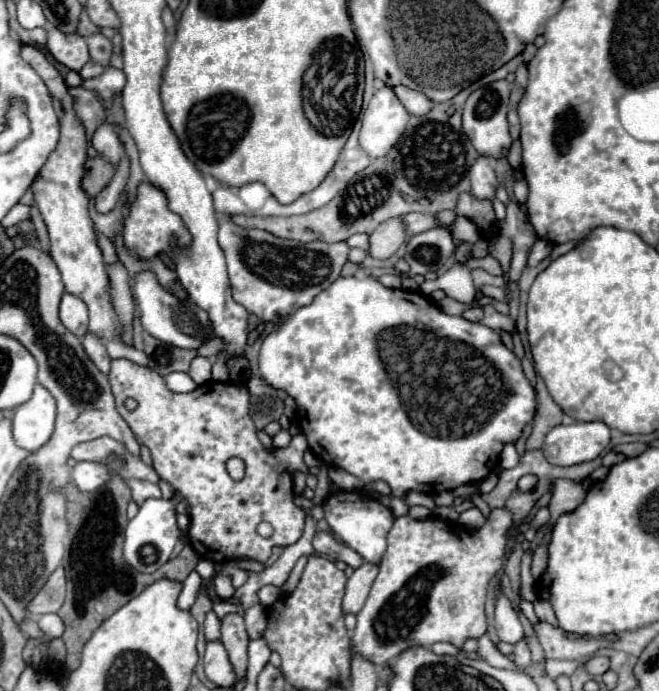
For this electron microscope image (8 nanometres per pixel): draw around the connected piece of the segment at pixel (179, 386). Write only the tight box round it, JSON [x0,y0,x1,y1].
[166,373,198,393]

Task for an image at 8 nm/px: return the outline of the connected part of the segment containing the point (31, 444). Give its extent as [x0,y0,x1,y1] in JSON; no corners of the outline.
[12,385,56,451]

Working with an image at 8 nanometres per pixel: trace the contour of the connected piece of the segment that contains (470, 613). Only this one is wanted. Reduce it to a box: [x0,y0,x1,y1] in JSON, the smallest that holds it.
[352,509,512,665]

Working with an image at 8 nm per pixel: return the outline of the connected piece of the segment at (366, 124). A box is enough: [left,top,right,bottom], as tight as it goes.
[358,87,408,159]

